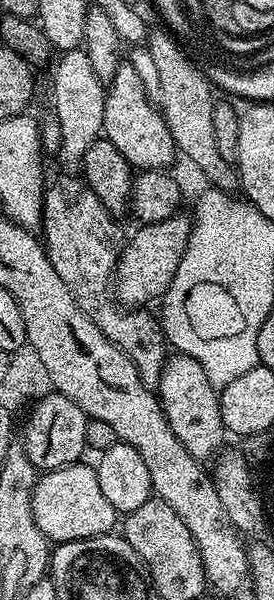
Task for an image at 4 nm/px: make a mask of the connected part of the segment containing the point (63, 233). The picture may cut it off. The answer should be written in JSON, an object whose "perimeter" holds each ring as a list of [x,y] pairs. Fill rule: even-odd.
{"perimeter":[[[46,187],[45,204],[41,207],[40,231],[45,232],[45,252],[55,274],[63,278],[67,290],[71,290],[77,305],[87,313],[91,322],[99,326],[99,330],[119,351],[131,358],[143,382],[156,386],[167,359],[165,333],[162,332],[160,323],[145,313],[148,311],[126,310],[119,306],[111,291],[117,270],[119,241],[122,239],[117,224],[118,221],[93,192],[82,190],[78,196],[72,196],[65,188]]]}

